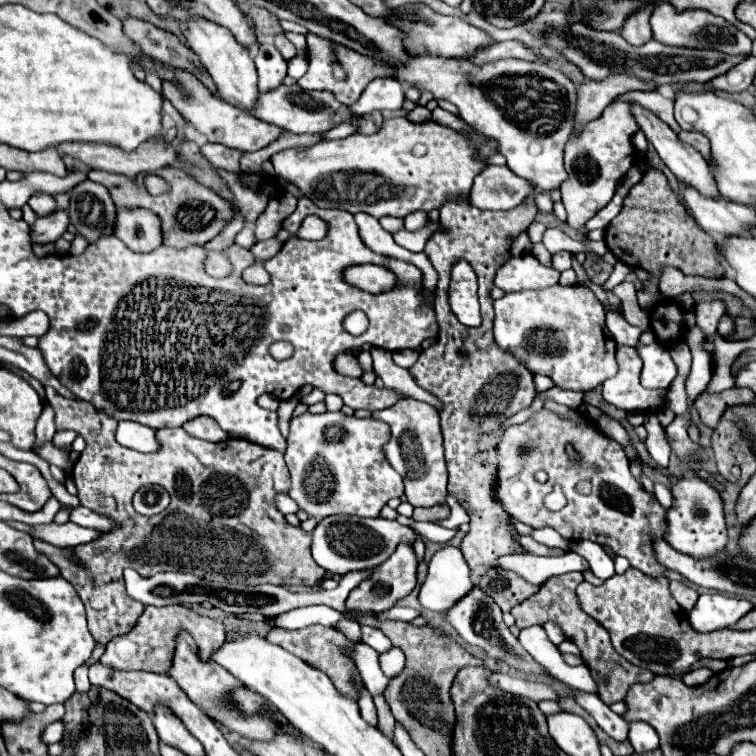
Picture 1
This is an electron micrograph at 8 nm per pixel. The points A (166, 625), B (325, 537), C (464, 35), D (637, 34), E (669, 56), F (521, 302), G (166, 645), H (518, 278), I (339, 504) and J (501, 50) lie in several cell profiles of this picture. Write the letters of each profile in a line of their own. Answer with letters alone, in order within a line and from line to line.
A G
B
C
D
E
F
H
I
J

